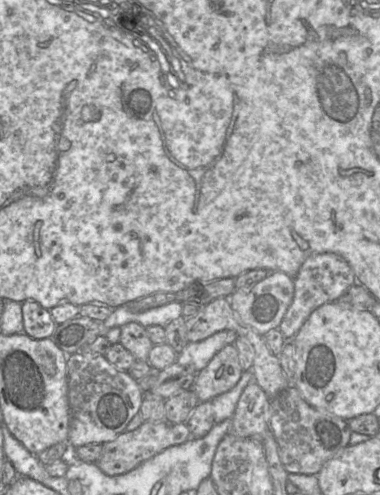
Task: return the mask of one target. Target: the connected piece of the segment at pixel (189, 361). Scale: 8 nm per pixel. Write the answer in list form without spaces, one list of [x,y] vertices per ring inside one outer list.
[[[222,330],[200,342],[189,342],[179,352],[175,362],[199,372],[223,347],[233,344],[237,336],[233,330]]]

